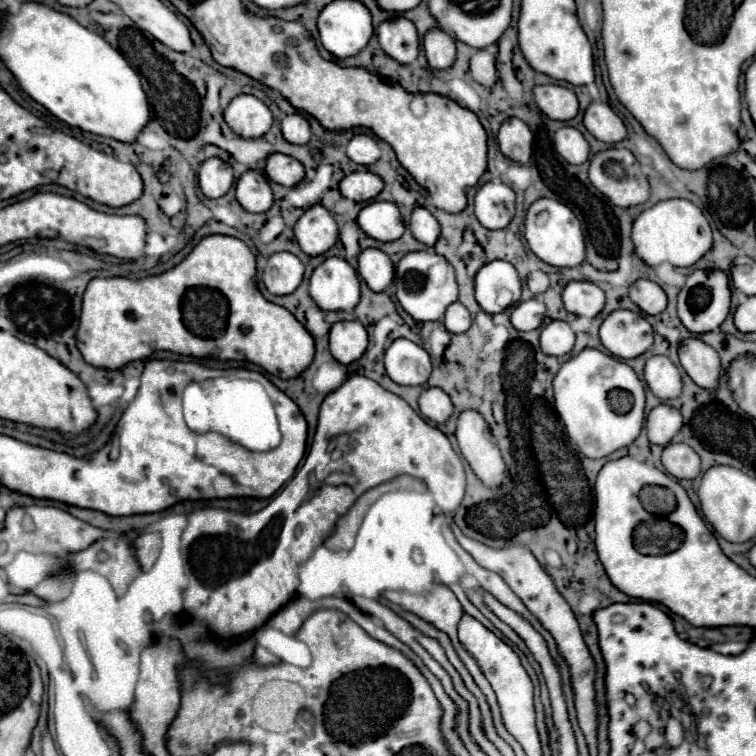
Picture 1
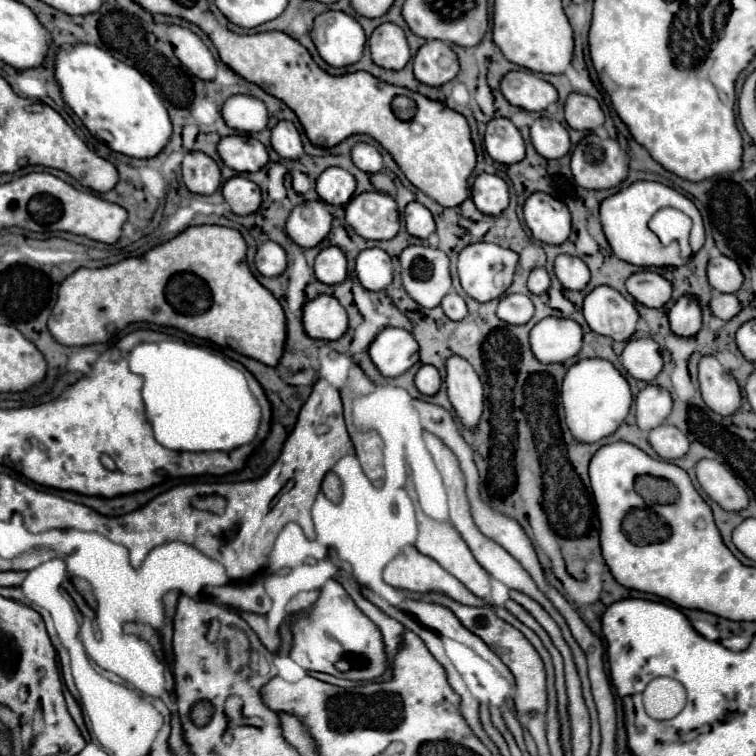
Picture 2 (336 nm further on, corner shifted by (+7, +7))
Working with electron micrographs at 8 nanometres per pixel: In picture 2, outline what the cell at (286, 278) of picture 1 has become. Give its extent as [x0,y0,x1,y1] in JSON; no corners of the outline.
[256,241,286,277]

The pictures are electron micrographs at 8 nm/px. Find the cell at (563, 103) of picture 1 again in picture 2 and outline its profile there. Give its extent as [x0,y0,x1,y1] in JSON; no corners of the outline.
[500,71,558,111]

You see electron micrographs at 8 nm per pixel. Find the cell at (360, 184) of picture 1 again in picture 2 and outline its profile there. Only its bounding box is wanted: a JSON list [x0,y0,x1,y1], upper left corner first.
[316,167,356,205]

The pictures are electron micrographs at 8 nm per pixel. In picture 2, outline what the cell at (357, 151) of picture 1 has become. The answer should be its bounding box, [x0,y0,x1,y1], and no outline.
[352,143,382,173]

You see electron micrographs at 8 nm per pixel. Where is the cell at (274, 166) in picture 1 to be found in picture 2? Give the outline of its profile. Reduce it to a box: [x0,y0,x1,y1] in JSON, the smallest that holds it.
[218,135,270,173]

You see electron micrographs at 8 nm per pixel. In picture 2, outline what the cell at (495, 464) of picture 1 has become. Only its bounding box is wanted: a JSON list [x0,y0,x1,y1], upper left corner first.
[446,357,484,431]

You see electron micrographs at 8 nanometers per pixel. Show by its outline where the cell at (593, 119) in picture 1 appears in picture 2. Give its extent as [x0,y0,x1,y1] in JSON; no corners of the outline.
[566,93,604,131]

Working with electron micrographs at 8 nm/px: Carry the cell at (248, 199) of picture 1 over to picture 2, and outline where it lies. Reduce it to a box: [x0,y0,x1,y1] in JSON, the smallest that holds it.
[222,177,260,215]

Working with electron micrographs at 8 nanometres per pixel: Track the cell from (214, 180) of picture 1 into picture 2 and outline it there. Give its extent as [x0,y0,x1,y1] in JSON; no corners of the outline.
[182,151,222,195]

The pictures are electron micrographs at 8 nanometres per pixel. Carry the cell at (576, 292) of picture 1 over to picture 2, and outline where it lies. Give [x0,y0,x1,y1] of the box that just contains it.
[554,255,590,291]

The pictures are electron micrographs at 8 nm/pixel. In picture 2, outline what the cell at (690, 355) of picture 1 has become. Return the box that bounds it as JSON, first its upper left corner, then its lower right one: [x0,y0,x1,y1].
[698,355,740,415]

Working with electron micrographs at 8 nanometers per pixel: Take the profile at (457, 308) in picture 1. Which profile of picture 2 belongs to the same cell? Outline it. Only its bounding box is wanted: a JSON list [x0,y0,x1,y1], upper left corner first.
[440,293,468,321]

